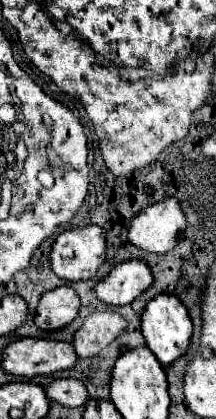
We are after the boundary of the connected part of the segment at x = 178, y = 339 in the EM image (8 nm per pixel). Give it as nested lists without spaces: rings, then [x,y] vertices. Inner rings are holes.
[[[162,293],[146,305],[146,309],[142,313],[142,333],[144,333],[146,345],[158,357],[158,361],[162,365],[170,365],[174,359],[178,359],[186,351],[190,337],[192,337],[192,321],[188,317],[186,307],[180,303],[180,299],[176,295]]]

